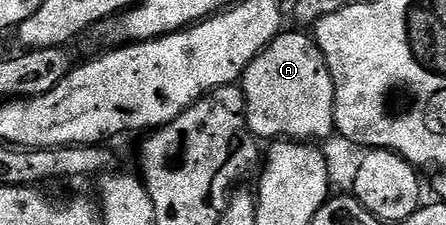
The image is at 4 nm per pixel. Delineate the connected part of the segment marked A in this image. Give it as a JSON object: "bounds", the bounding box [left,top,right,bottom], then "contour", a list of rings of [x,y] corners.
{"bounds":[244,31,336,142],"contour":[[[282,31],[244,71],[244,120],[253,138],[311,142],[312,137],[333,136],[336,128],[336,96],[326,59],[307,32]]]}

